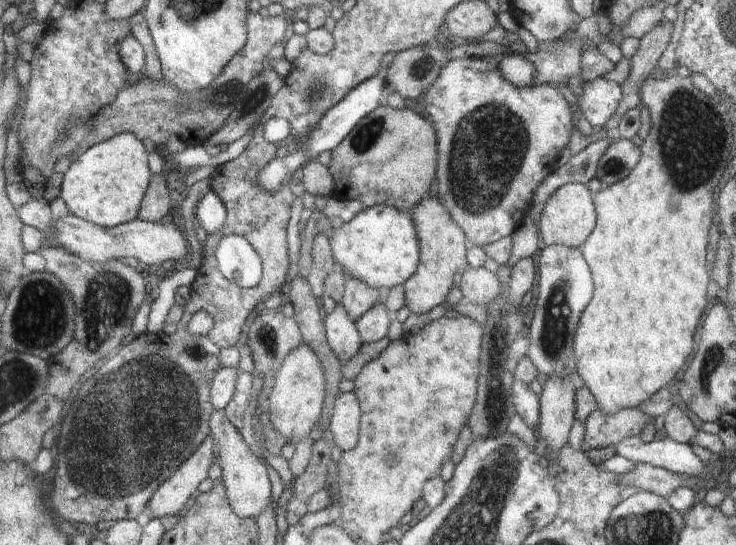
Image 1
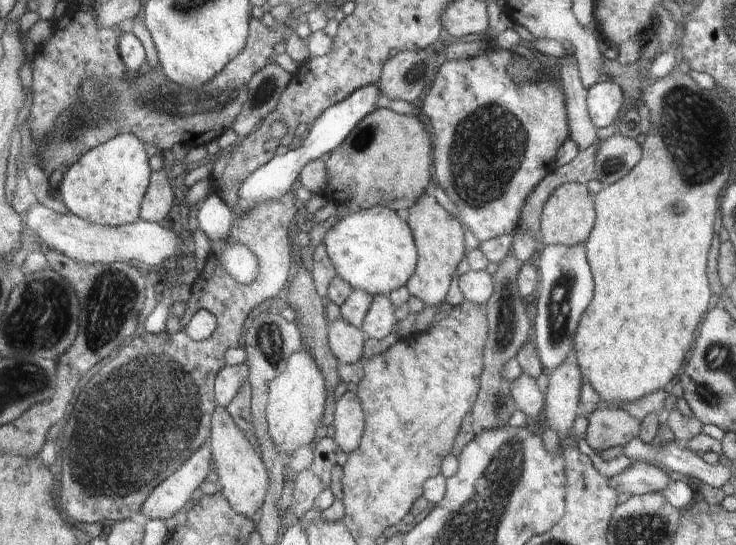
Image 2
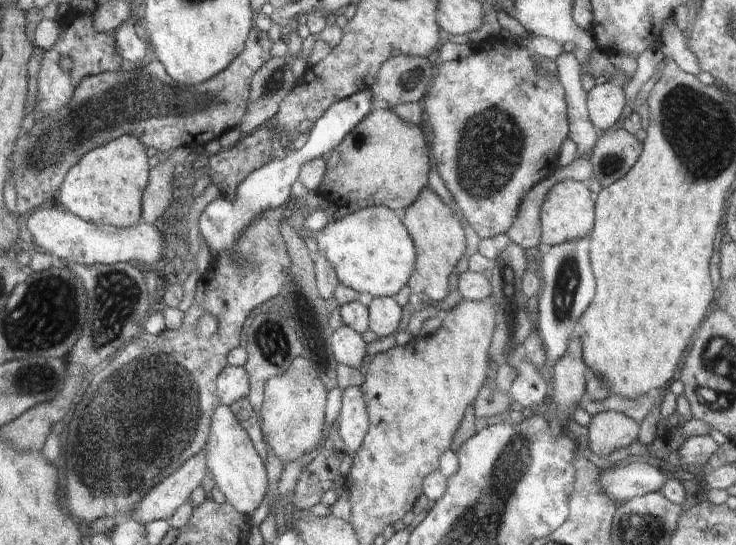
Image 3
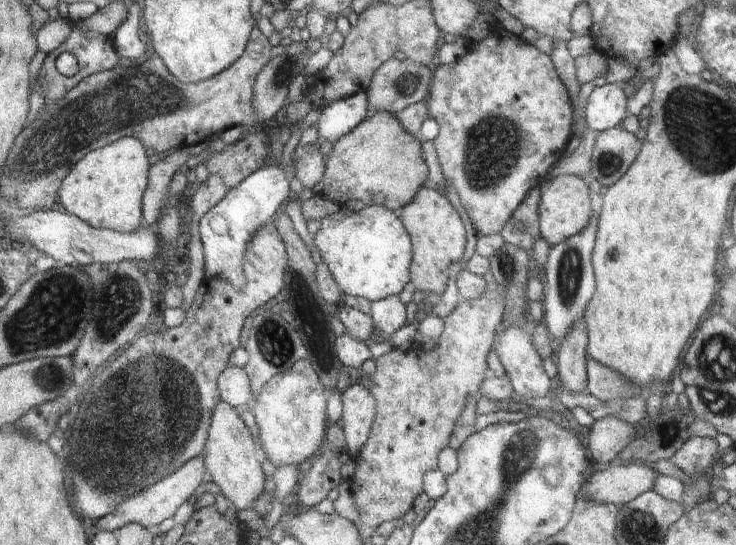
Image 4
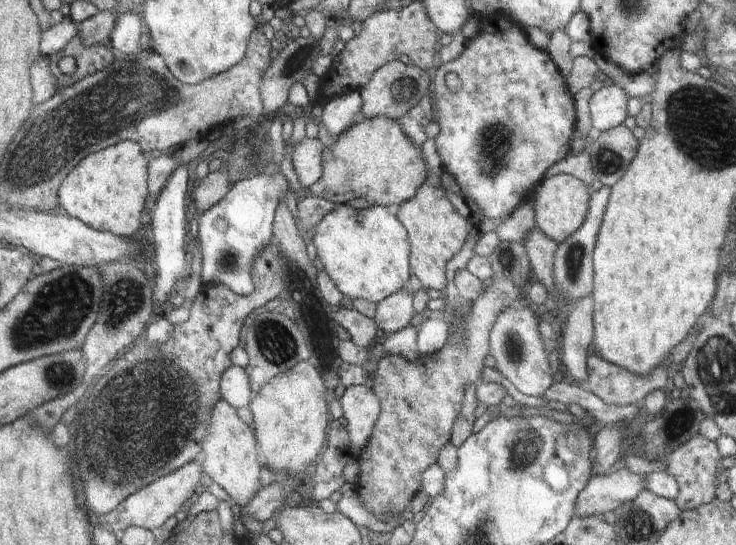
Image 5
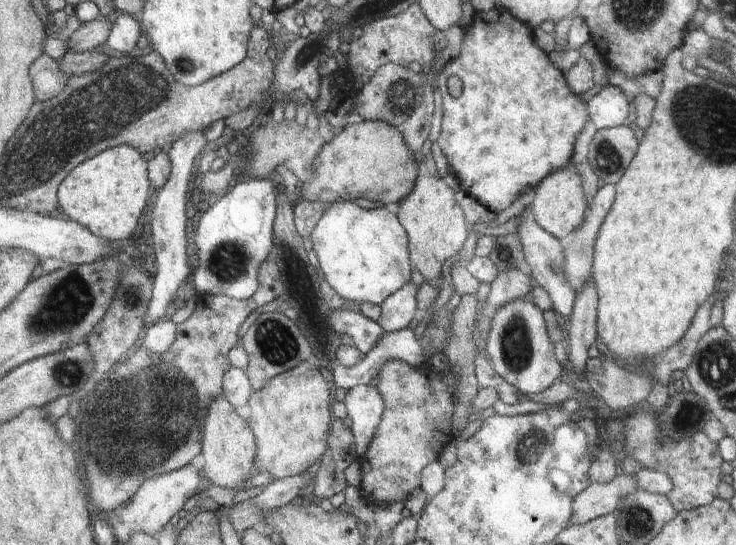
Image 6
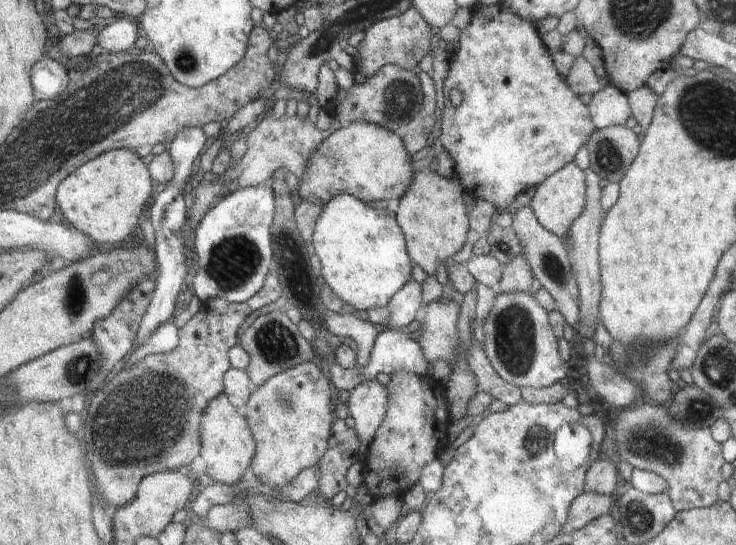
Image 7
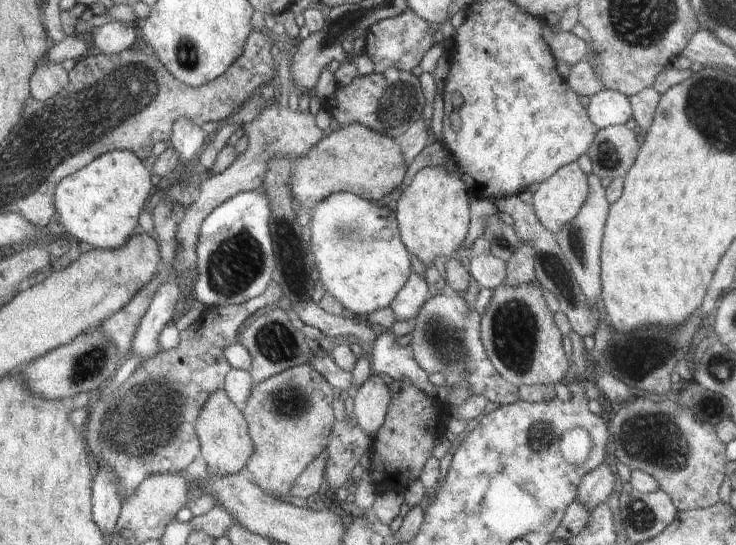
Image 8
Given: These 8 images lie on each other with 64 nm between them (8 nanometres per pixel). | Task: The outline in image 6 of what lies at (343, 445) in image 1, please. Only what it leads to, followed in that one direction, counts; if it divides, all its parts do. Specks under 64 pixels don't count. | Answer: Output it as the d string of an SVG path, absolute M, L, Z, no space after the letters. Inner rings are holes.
M367 383L366 385L359 385L348 390L344 406L346 406L346 413L348 414L346 422L351 428L355 440L354 453L358 458L361 458L369 451L369 445L377 433L378 424L382 421L382 416L385 413L384 397L381 395L381 392L378 392L376 386Z

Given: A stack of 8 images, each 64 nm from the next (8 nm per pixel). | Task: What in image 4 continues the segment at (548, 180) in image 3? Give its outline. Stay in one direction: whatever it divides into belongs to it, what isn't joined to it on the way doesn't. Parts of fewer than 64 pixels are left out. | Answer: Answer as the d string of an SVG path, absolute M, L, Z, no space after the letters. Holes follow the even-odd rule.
M541 185L529 190L513 215L499 230L498 233L502 235L506 243L530 252L535 238L540 237L538 214L540 195Z

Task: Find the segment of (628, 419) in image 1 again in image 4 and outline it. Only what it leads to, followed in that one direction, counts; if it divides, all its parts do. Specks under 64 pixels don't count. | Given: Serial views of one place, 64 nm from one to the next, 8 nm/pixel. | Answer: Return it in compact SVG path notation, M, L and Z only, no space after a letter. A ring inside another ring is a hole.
M607 417L595 423L591 426L588 433L588 442L590 443L590 450L595 462L598 464L606 464L614 460L618 456L618 453L628 444L630 435L634 435L634 426L630 427L630 424L624 421L619 421L614 417Z

